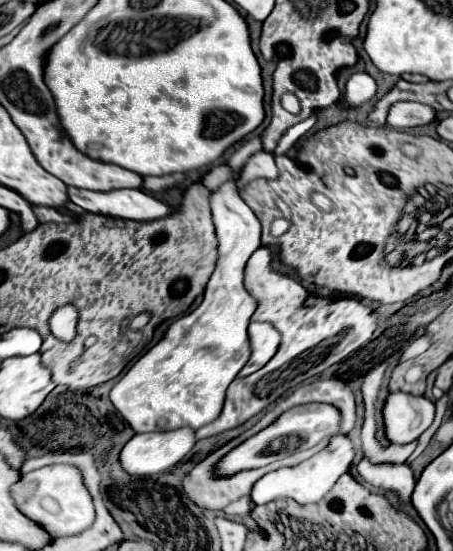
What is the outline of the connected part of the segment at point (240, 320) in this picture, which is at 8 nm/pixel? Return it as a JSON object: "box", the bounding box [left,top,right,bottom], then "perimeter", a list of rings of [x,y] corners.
{"box":[109,183,261,433],"perimeter":[[[223,183],[211,195],[211,217],[217,235],[219,259],[217,267],[205,287],[203,303],[189,315],[177,319],[165,333],[165,337],[151,347],[129,371],[127,375],[111,389],[109,397],[115,409],[123,415],[123,419],[133,427],[135,433],[147,431],[171,431],[179,427],[199,429],[215,421],[223,409],[225,391],[229,383],[239,375],[245,363],[251,357],[251,345],[247,337],[247,325],[251,315],[257,309],[257,301],[243,287],[243,269],[247,259],[253,255],[257,247],[261,247],[261,223],[255,213],[245,205],[245,201],[237,195],[235,183]]]}

